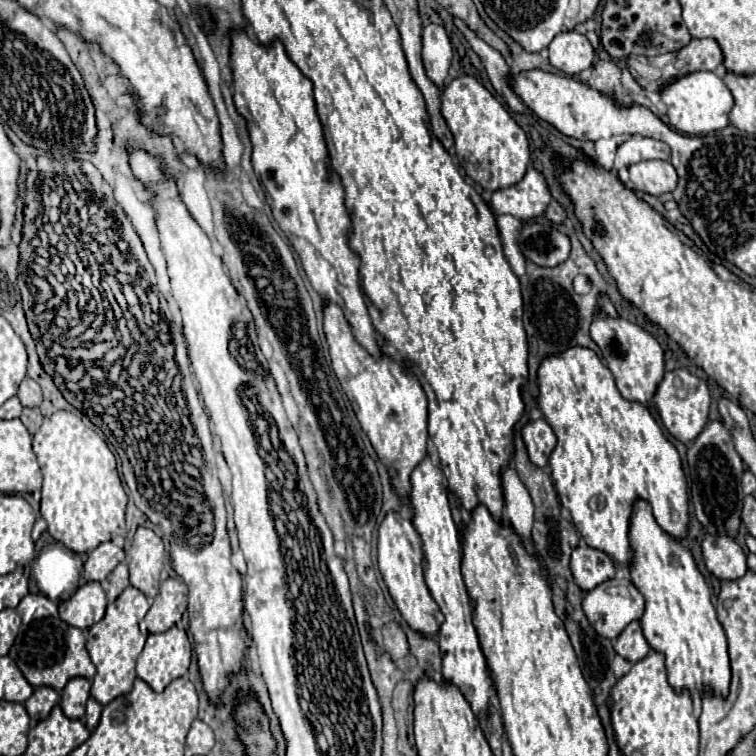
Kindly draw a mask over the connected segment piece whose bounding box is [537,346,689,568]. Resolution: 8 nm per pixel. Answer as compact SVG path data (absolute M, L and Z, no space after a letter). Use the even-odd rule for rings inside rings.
M569 348L561 356L547 358L539 366L539 408L557 436L557 446L549 458L553 468L553 484L561 504L571 512L573 524L581 538L609 554L617 566L633 564L633 546L629 544L629 520L637 500L645 500L653 508L657 524L675 540L685 540L689 534L689 498L687 478L683 474L677 448L663 436L651 412L633 400L621 396L615 378L595 352L587 348Z

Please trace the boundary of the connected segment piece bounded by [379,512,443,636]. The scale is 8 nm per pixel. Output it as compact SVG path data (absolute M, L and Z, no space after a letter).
M389 512L379 526L379 570L389 588L389 594L397 604L397 610L407 620L407 624L425 636L435 636L439 632L439 626L443 624L443 614L423 580L421 560L421 540L411 520L401 518L399 512Z

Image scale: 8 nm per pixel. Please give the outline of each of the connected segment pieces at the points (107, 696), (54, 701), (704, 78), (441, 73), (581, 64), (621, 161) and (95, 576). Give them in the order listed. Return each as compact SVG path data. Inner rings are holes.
M129 586L129 590L125 590L125 594L117 598L117 602L107 606L103 620L91 626L87 632L87 652L93 664L97 666L97 674L91 686L91 696L103 706L109 704L113 698L127 694L133 688L133 680L137 677L135 664L145 644L145 638L139 632L139 620L147 614L147 610L149 610L149 602L145 594Z
M39 686L33 690L31 698L25 702L25 708L33 722L41 722L49 716L53 706L59 704L59 692L49 686Z
M693 72L677 78L673 84L661 90L661 98L667 106L667 116L673 128L689 136L701 136L729 126L729 110L733 110L733 96L717 72Z
M429 24L423 28L423 66L427 78L443 88L451 66L451 42L443 26Z
M561 32L549 44L549 62L569 76L591 68L593 58L593 46L583 34L577 32Z
M631 136L627 138L615 156L615 170L621 170L625 166L643 162L643 160L667 160L671 156L669 146L665 142L659 142L655 138L645 138L645 136Z
M103 542L101 546L97 546L95 550L89 552L83 576L85 576L85 580L103 582L113 572L113 568L123 560L125 560L123 548L115 546L113 542Z

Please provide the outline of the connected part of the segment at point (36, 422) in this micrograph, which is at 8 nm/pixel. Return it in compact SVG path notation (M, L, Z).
M23 408L23 414L21 414L21 422L25 424L25 428L29 430L29 434L33 436L39 428L41 428L41 422L43 422L43 416L39 412L39 408Z

